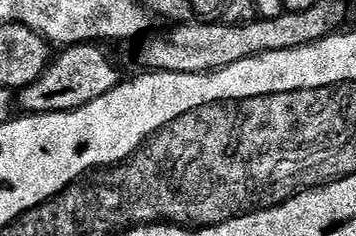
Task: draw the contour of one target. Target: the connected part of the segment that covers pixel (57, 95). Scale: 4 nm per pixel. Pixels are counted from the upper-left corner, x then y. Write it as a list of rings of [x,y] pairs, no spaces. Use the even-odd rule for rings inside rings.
[[[99,43],[64,48],[42,76],[18,92],[18,108],[26,114],[36,116],[67,113],[93,103],[93,99],[101,99],[101,95],[109,95],[109,91],[121,84],[121,76],[119,77],[118,63],[103,49],[106,48]]]

